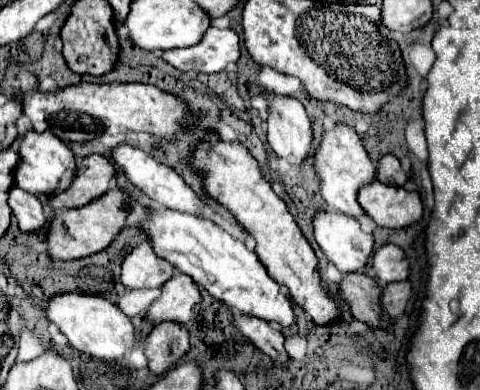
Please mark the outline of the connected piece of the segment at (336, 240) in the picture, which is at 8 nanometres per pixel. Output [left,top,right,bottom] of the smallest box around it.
[314,213,374,273]

